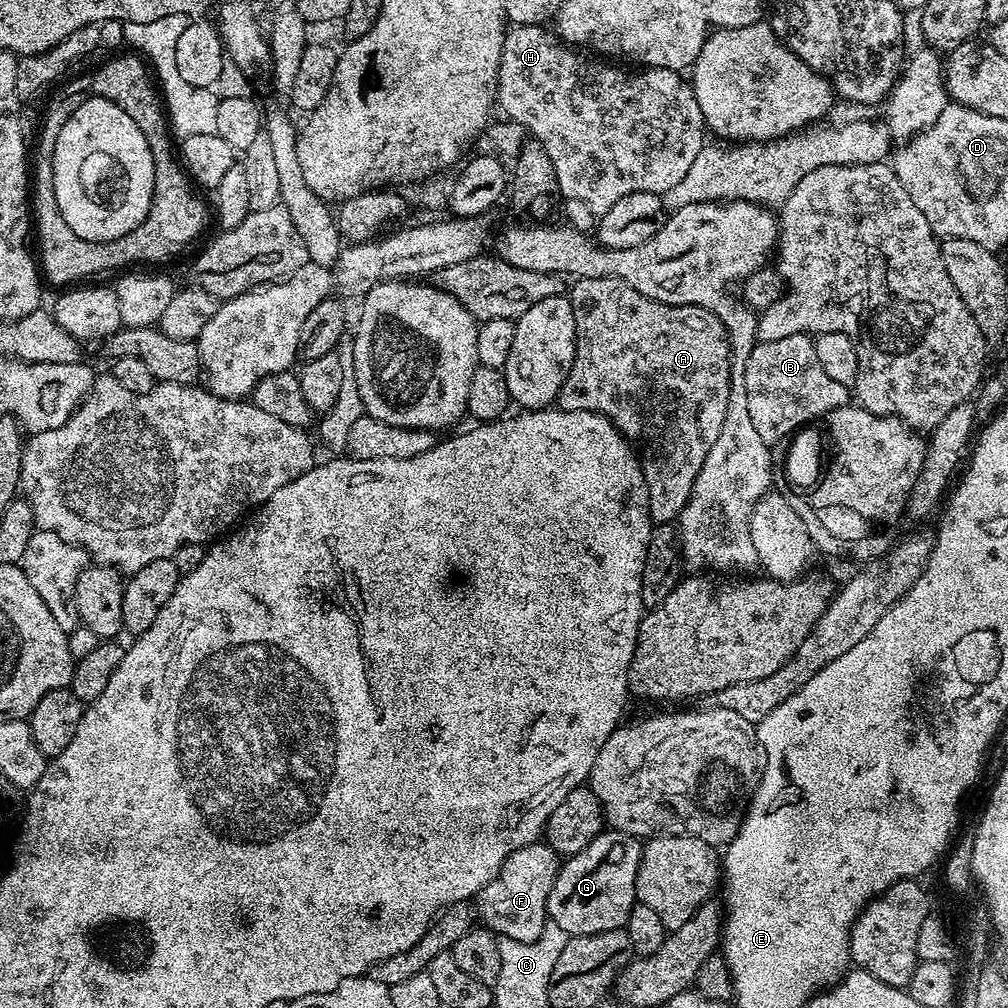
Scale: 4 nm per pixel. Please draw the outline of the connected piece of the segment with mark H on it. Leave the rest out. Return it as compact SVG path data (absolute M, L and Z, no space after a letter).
M517 24L509 27L504 33L504 49L500 59L500 77L496 79L496 94L498 97L498 108L505 117L514 122L518 122L524 127L525 133L531 139L537 140L546 150L546 154L552 163L551 175L554 179L555 187L561 192L564 200L582 202L596 217L606 214L614 202L626 198L630 194L639 192L655 192L663 194L669 192L681 178L686 178L686 173L690 170L694 158L704 149L706 143L706 125L702 118L702 110L698 106L698 100L694 98L694 90L687 79L684 80L679 71L675 68L644 68L643 70L632 70L636 72L623 72L620 68L611 68L611 63L591 64L588 60L583 60L569 45L565 44L555 31L539 24Z

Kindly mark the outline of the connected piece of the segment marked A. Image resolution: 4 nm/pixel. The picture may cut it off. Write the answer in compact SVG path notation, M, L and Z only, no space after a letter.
M586 278L577 279L570 288L570 299L574 310L574 326L576 327L576 353L570 366L570 374L566 374L566 382L562 382L562 390L556 396L556 404L562 412L597 412L609 420L625 440L638 449L640 468L644 472L644 485L648 491L648 513L652 516L653 525L672 524L679 521L680 512L692 493L694 482L698 478L698 470L702 470L702 462L706 462L706 454L710 454L710 446L714 446L718 434L722 434L722 418L726 418L726 406L732 393L732 351L728 349L728 335L722 322L713 312L698 306L674 306L663 304L654 298L646 298L646 294L638 294L634 286L622 282L618 278Z

